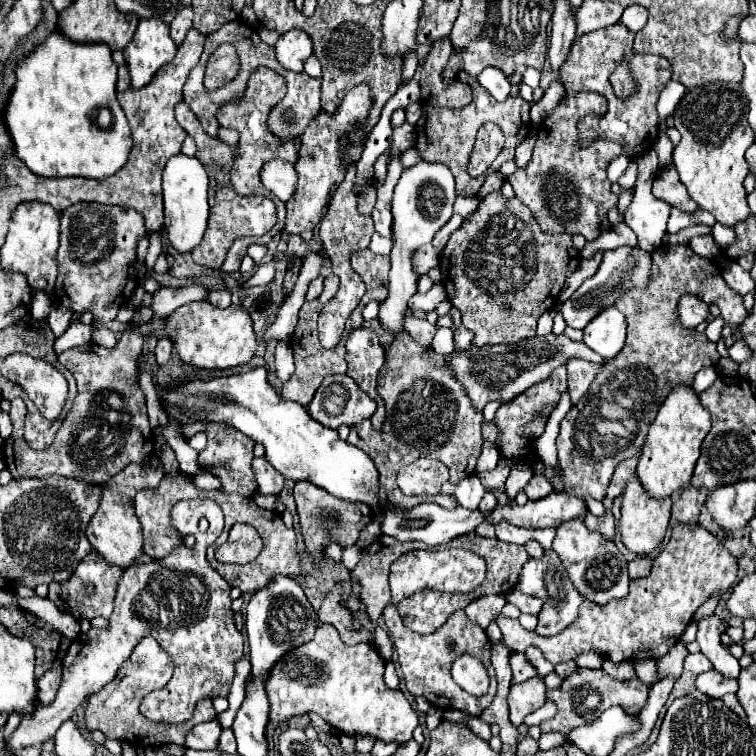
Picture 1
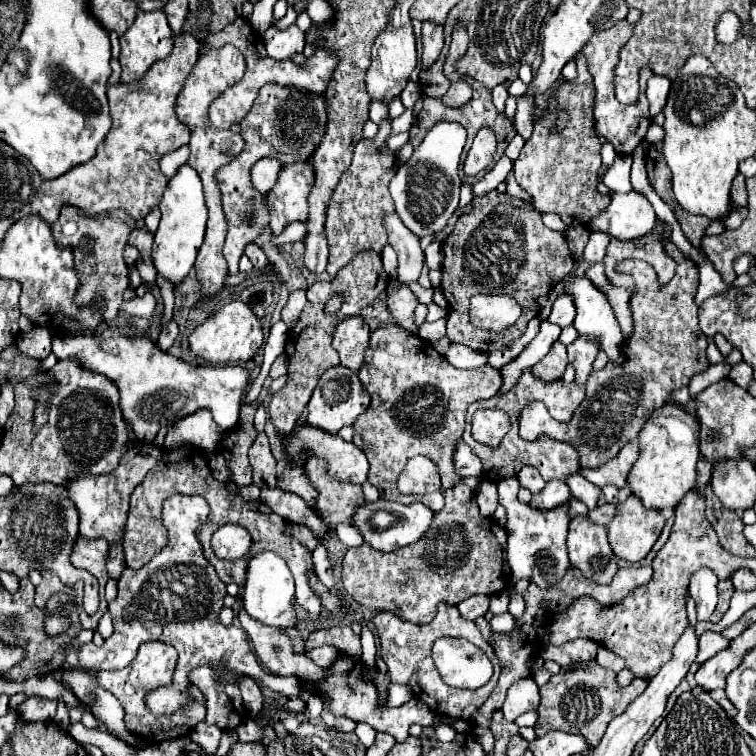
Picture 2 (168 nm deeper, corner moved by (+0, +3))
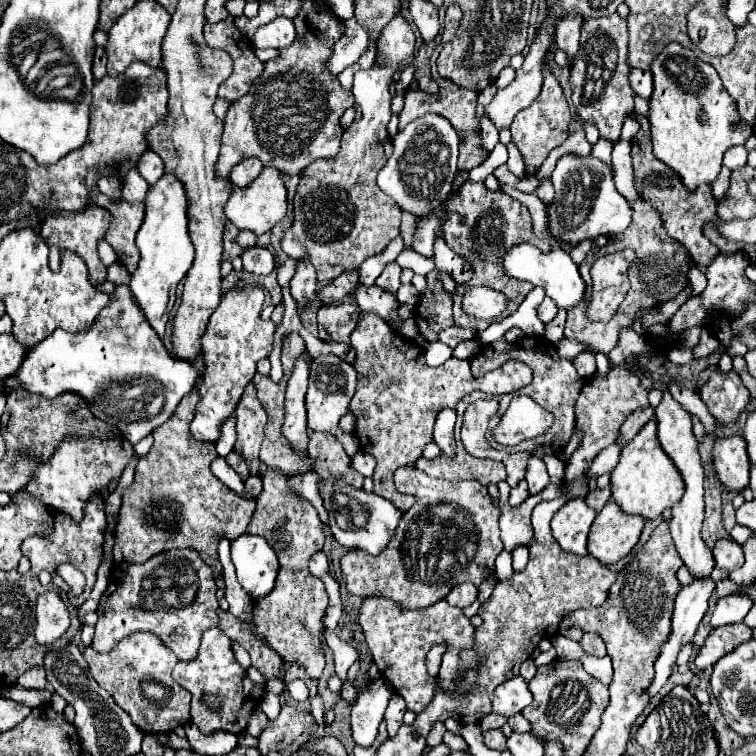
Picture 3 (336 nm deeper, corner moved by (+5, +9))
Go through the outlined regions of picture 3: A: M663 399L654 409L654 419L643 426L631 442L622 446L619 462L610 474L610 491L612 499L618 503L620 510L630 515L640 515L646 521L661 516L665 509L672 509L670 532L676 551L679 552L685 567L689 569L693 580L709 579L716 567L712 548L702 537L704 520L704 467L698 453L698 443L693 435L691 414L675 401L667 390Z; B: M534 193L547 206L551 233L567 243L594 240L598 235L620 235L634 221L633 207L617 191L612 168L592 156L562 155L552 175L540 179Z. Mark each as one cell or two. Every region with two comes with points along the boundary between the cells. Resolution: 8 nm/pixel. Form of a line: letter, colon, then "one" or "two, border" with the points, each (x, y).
A: two, border (655, 418), (656, 435), (660, 446), (675, 464), (684, 482), (684, 492), (672, 508)
B: two, border (551, 176), (554, 199), (547, 206)

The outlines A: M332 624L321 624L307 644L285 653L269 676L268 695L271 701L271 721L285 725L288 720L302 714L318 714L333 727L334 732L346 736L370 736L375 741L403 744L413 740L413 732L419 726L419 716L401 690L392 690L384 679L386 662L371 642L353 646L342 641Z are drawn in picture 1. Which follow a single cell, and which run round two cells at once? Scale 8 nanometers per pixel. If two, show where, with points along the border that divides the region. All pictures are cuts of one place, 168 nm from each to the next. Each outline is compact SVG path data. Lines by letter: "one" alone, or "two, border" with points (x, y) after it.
A: one

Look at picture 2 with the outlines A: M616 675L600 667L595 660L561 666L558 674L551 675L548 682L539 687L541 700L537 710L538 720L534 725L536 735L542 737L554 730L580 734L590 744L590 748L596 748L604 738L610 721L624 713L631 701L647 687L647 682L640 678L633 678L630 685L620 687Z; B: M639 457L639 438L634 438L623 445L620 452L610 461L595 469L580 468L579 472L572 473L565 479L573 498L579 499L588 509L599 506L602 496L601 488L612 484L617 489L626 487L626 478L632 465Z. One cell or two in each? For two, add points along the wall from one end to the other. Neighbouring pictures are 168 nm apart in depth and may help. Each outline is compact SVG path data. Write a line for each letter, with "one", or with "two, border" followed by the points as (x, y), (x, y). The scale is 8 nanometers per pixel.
A: one
B: two, border (579, 471), (588, 480), (601, 487)

